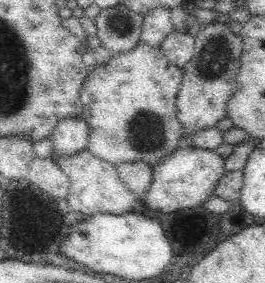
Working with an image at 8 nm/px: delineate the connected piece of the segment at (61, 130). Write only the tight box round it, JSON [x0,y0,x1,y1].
[51,116,90,156]

